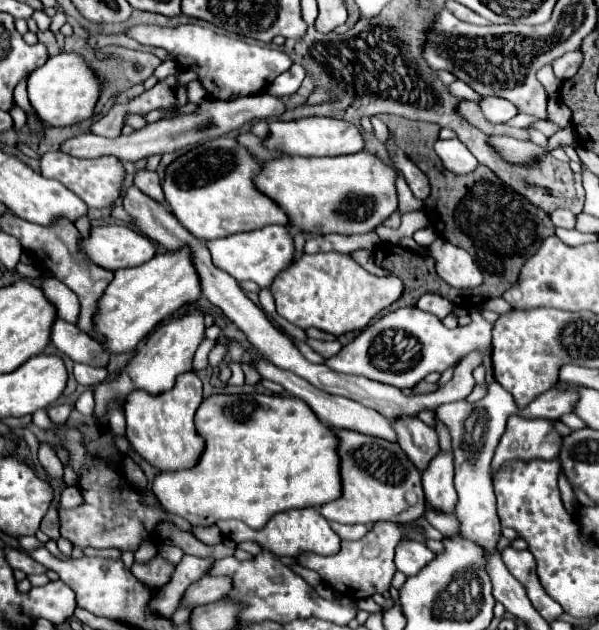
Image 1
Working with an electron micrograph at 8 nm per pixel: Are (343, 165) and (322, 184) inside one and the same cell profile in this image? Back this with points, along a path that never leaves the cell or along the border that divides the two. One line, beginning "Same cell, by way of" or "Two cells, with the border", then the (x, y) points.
Same cell, by way of (332, 174)

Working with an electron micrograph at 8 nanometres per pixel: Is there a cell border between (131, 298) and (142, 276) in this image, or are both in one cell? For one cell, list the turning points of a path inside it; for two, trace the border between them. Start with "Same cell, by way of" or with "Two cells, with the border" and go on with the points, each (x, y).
Same cell, by way of (134, 288)

